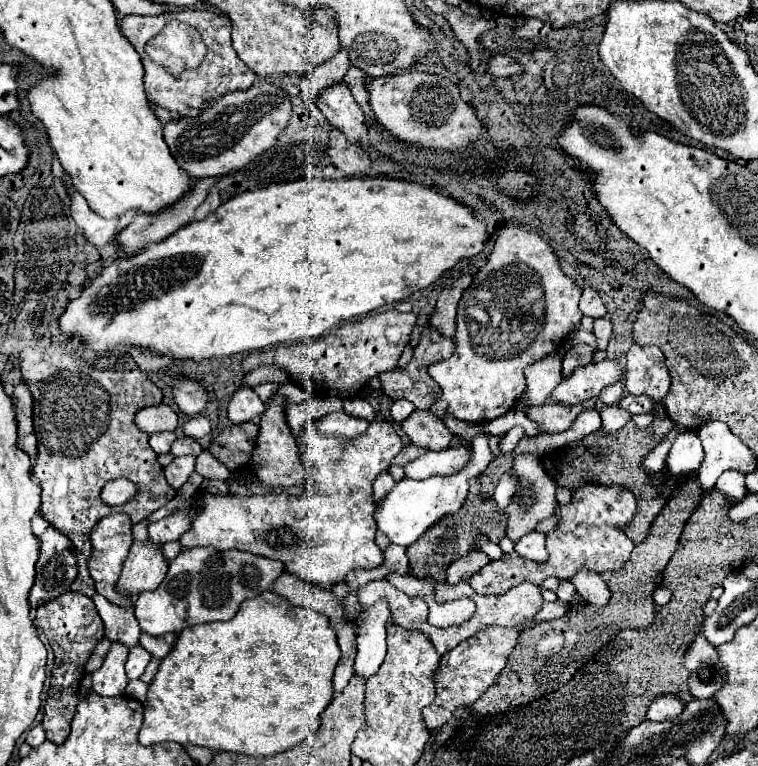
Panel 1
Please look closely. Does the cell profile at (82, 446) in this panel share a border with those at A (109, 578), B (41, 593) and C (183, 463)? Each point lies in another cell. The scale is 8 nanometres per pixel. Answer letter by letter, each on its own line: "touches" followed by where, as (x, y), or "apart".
A: touches (91, 545)
B: touches (73, 551)
C: touches (167, 481)

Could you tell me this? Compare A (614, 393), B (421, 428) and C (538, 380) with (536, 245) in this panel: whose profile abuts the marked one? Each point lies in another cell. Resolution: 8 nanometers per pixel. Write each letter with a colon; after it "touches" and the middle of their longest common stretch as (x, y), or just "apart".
A: apart
B: touches (436, 414)
C: touches (532, 364)

